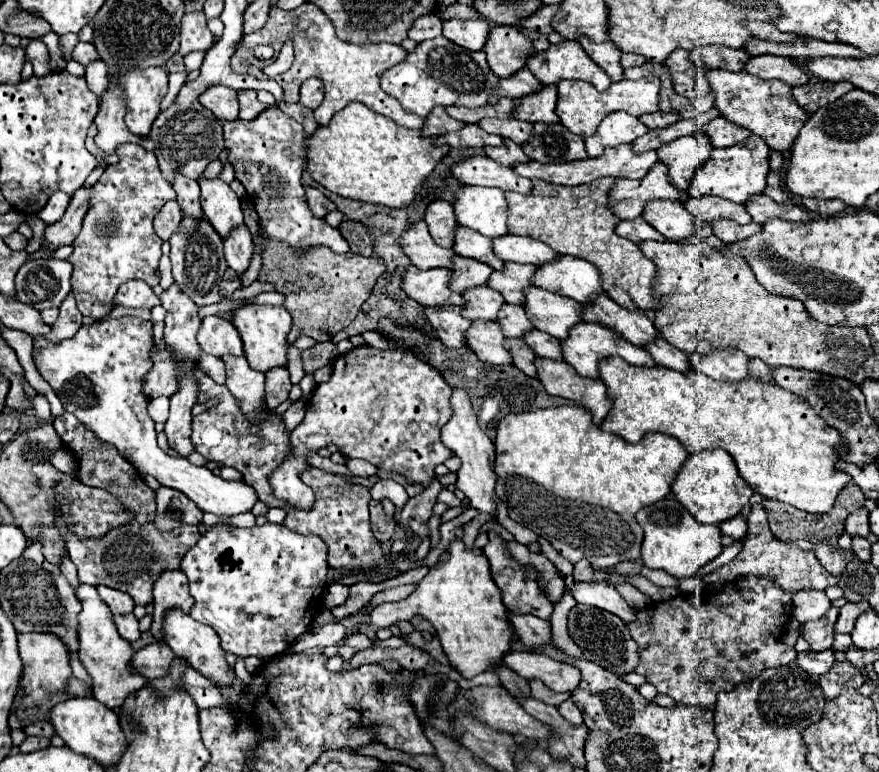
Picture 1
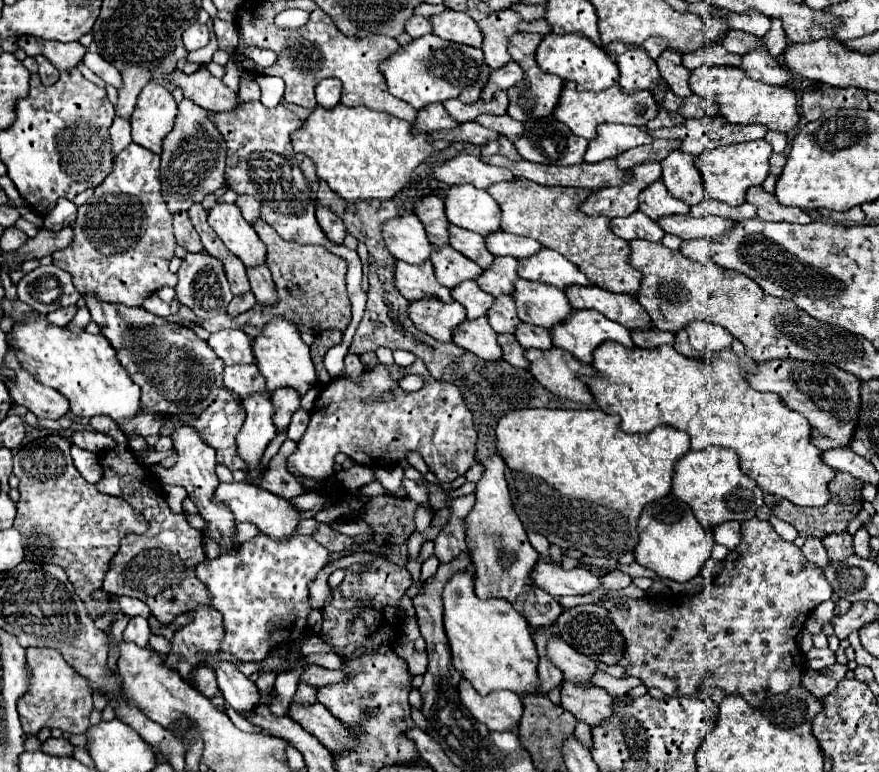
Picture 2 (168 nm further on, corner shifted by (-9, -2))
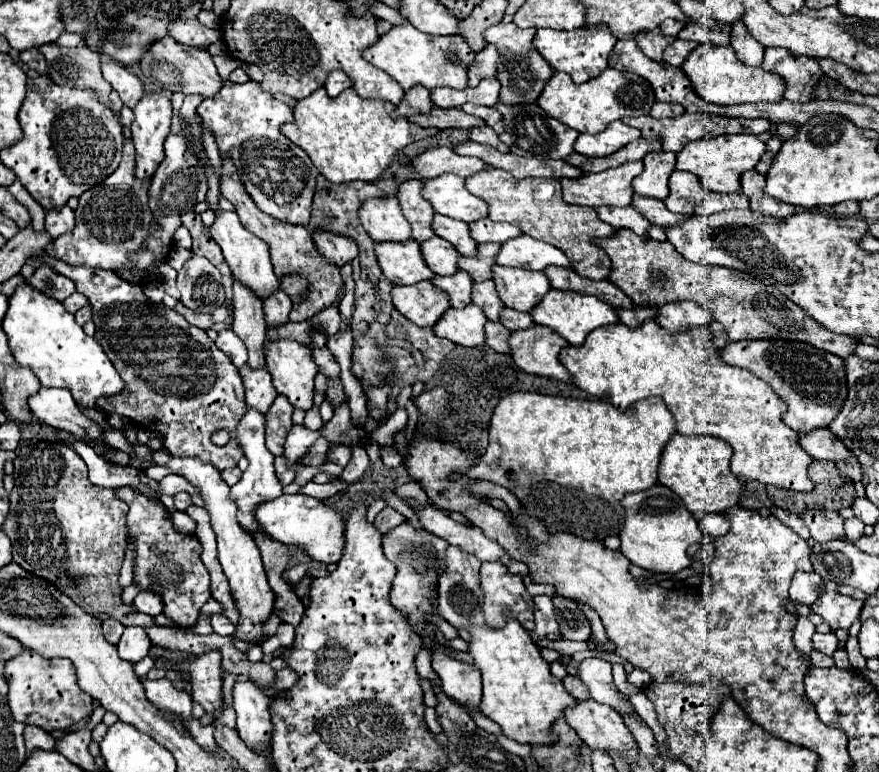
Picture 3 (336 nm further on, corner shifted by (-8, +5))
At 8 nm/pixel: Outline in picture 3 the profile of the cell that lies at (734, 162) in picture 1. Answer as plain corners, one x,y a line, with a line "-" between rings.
719,135
711,139
699,139
677,153
677,169
695,173
709,191
739,193
741,175
759,163
763,151
767,151
767,147
757,135

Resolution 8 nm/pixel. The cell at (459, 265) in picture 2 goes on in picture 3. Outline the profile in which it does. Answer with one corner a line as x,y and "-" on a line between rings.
433,237
425,243
421,243
421,251
425,257
425,263
431,267
431,271
435,271
437,275
455,275
459,271
457,261
459,261
459,251
455,251
455,247
451,247
451,243
447,243
441,237

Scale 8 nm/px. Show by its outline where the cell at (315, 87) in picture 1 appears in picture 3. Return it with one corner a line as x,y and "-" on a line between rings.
331,71
325,81
325,91
329,97
337,97
341,91
351,87
351,79
343,71

